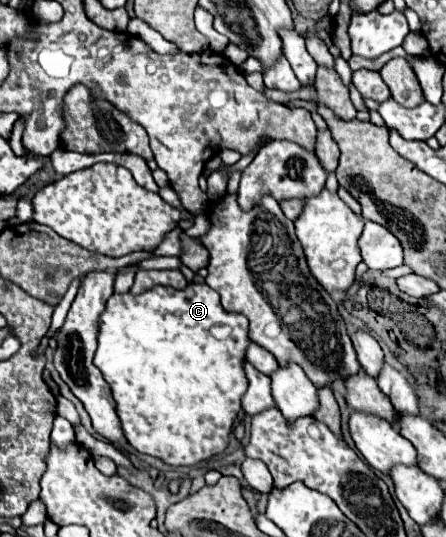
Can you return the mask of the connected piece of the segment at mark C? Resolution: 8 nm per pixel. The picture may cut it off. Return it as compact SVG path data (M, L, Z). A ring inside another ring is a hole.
M128 270L120 276L116 276L114 280L114 294L108 304L106 310L100 316L100 332L98 332L98 350L94 356L94 364L100 368L100 372L104 374L106 382L112 388L112 396L116 400L116 412L118 418L122 422L122 430L130 442L132 448L136 448L142 454L150 454L154 458L160 458L162 462L166 462L168 466L194 466L210 456L222 454L228 448L228 440L232 434L232 426L234 420L238 418L238 412L242 410L242 394L246 392L246 374L242 370L242 362L246 362L246 348L250 346L250 336L248 336L248 320L242 314L230 314L226 310L222 310L220 306L220 294L216 290L212 290L208 284L188 284L184 290L174 290L174 288L166 288L166 286L154 286L152 290L132 296L128 290L132 286L134 280L134 270ZM214 326L216 330L228 330L230 334L220 338L214 334Z

